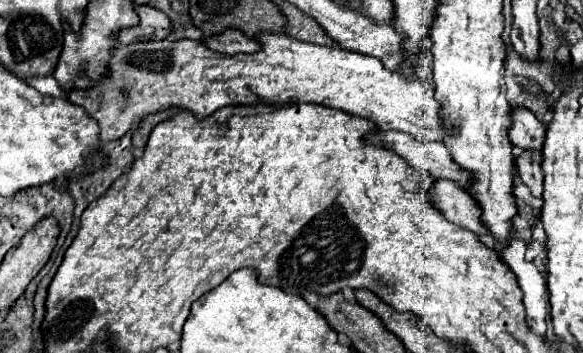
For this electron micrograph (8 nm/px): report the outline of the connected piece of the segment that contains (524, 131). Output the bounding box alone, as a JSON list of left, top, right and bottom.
[509,106,545,150]

